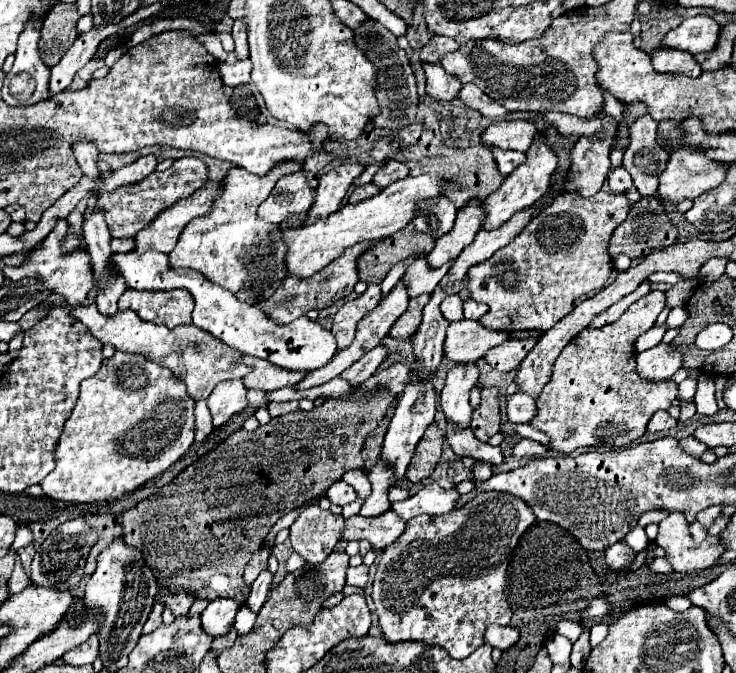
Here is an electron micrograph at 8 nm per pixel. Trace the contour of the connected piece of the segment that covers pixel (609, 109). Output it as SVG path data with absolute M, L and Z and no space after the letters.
M600 90L602 92L602 96L604 96L604 108L602 108L602 112L604 114L612 114L616 120L622 120L622 104L614 98L614 96L610 96L610 92L608 90Z

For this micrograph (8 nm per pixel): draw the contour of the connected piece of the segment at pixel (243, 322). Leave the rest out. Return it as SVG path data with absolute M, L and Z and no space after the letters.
M146 252L140 256L128 254L114 254L112 262L116 268L120 268L120 274L126 280L128 288L134 290L172 290L172 288L184 288L192 294L196 308L192 312L194 316L194 326L200 330L216 336L230 348L248 354L248 356L258 356L274 366L280 366L290 372L310 372L318 370L324 364L332 360L332 356L338 352L336 348L336 338L332 336L330 330L322 328L318 322L300 316L290 324L274 324L272 320L264 318L260 308L256 304L246 304L240 302L232 292L226 288L210 282L204 274L192 268L174 268L170 266L170 260L166 254L160 252Z

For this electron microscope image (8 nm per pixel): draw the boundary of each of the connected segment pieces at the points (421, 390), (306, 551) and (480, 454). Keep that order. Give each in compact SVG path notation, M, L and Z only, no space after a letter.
M430 382L414 384L414 386L410 384L404 390L404 394L398 398L398 406L394 410L394 416L390 420L390 426L388 426L388 432L384 438L384 446L382 446L382 462L392 466L392 470L394 470L392 482L394 484L398 484L398 480L404 478L406 468L414 456L416 444L420 442L426 426L432 424L434 414L436 414L436 392L434 392L434 386Z
M310 504L300 508L300 516L290 526L290 542L294 552L298 552L308 564L320 564L338 544L340 534L344 530L344 518L336 516L328 510L322 510L318 504Z
M450 424L446 426L446 438L454 450L456 456L464 458L464 456L470 456L474 460L480 460L480 462L488 462L488 464L500 464L504 460L502 456L502 450L498 446L490 446L486 442L480 442L470 428L466 430L456 430L452 428Z

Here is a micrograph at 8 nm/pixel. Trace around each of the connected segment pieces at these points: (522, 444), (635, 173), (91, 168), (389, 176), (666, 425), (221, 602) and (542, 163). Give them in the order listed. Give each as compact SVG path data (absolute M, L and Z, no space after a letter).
M522 438L514 446L514 456L516 458L538 458L538 456L544 456L544 454L546 454L546 446L538 444L536 440Z
M648 114L638 118L630 128L630 146L624 154L624 168L642 196L656 194L658 174L664 172L668 162L668 152L656 142L656 126L656 120Z
M80 138L74 142L74 156L76 156L76 162L82 170L84 176L92 178L92 180L98 180L102 178L102 172L98 170L98 150L92 146L92 142Z
M386 160L386 162L380 166L380 170L374 174L374 180L372 180L372 182L374 182L378 188L386 188L388 184L392 184L392 182L404 178L404 176L408 176L408 166L406 166L406 164L398 162L398 160Z
M658 410L648 422L648 432L666 432L674 426L676 426L676 420L670 418L670 414L666 410Z
M216 598L202 612L202 628L210 636L222 636L234 622L234 614L240 608L232 598Z
M542 138L534 140L530 150L526 152L526 162L520 164L512 174L508 174L504 178L504 184L496 192L492 192L492 196L488 196L488 200L484 200L484 208L486 208L486 214L488 214L488 218L484 222L484 228L488 228L488 230L498 228L506 220L510 220L512 214L516 214L518 210L532 206L544 194L544 190L548 190L548 182L552 180L552 174L554 174L556 166L558 166L558 156L548 146L546 138L544 140Z

